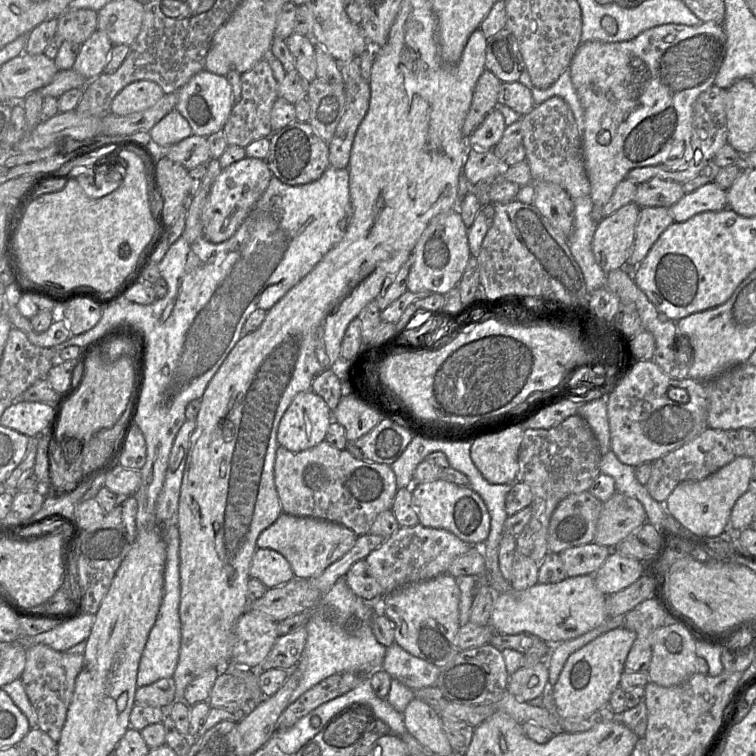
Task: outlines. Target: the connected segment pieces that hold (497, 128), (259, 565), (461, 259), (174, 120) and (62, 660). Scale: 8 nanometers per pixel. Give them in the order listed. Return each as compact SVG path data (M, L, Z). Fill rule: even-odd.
M494 108L468 137L469 148L473 150L493 149L500 142L506 127L503 114L497 108Z
M257 548L250 565L250 577L259 579L266 587L284 585L293 577L287 559L270 548Z
M459 209L432 218L412 252L413 264L407 279L408 291L430 291L444 295L458 285L471 256L467 231Z
M176 109L156 123L149 133L151 142L159 149L166 149L194 135L188 121Z
M36 644L26 649L26 663L20 676L25 693L37 717L37 728L58 742L71 703L75 681L82 669L83 654L58 652L49 646Z

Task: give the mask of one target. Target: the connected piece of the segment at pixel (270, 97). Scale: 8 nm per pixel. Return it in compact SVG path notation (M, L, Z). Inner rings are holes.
M267 58L260 60L251 70L241 74L241 100L234 105L223 128L228 145L247 147L251 142L273 134L271 111L278 96L278 82Z

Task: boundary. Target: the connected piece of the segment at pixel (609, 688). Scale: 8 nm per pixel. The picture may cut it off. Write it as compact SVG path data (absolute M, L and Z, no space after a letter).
M618 627L598 636L567 659L554 689L554 701L561 717L569 721L580 721L609 706L609 700L619 687L625 661L636 639L636 633Z

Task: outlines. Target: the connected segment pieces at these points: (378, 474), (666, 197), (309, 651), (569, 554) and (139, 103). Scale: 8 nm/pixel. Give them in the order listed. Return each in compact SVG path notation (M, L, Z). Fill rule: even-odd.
M326 440L299 452L291 452L278 445L274 462L274 483L283 512L335 522L351 529L357 536L369 533L376 516L391 509L398 490L396 476L390 465L358 459L347 449L332 447Z
M653 178L637 185L633 203L640 208L657 206L670 208L684 195L685 192L681 183Z
M344 575L337 579L337 581L330 588L330 590L323 595L320 603L316 607L305 610L310 611L311 616L310 620L305 626L308 636L304 650L300 656L298 663L294 668L297 669L300 674L300 681L290 698L290 703L298 699L312 686L316 685L317 683L321 682L322 680L333 674L343 671L356 671L362 672L364 674L372 674L375 670L382 668L386 654L386 647L380 644L375 638L370 624L365 624L364 634L357 637L349 635L344 629L344 624L351 614L351 606L356 598L360 597L357 597L350 589Z
M594 542L564 549L559 554L567 577L594 575L612 549Z
M135 81L123 88L112 100L110 113L126 116L144 111L155 105L164 94L162 88L153 81Z

